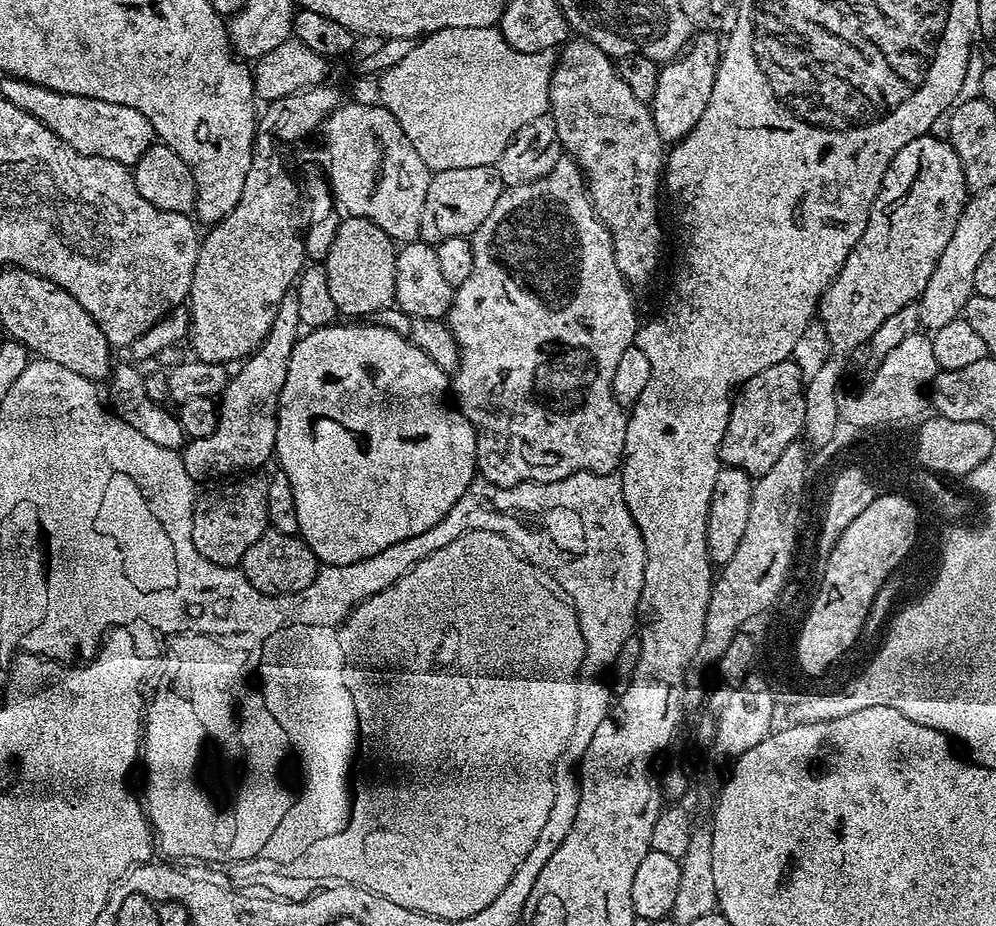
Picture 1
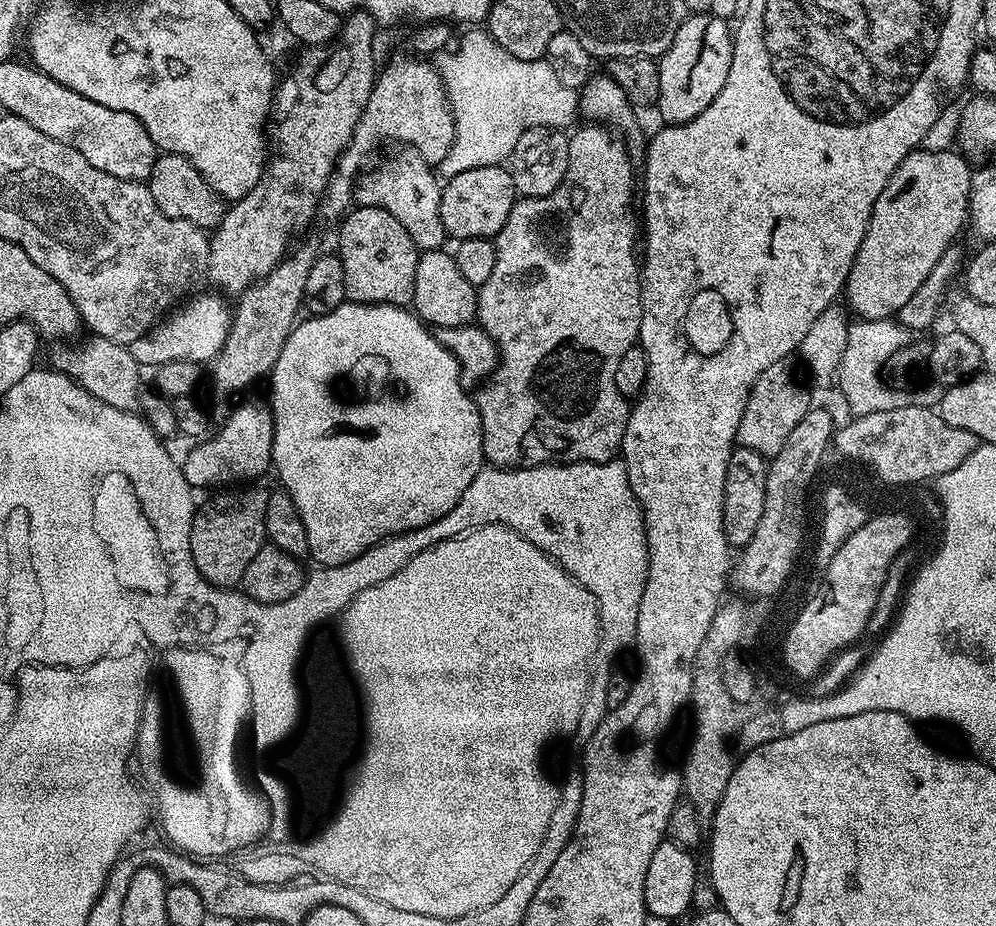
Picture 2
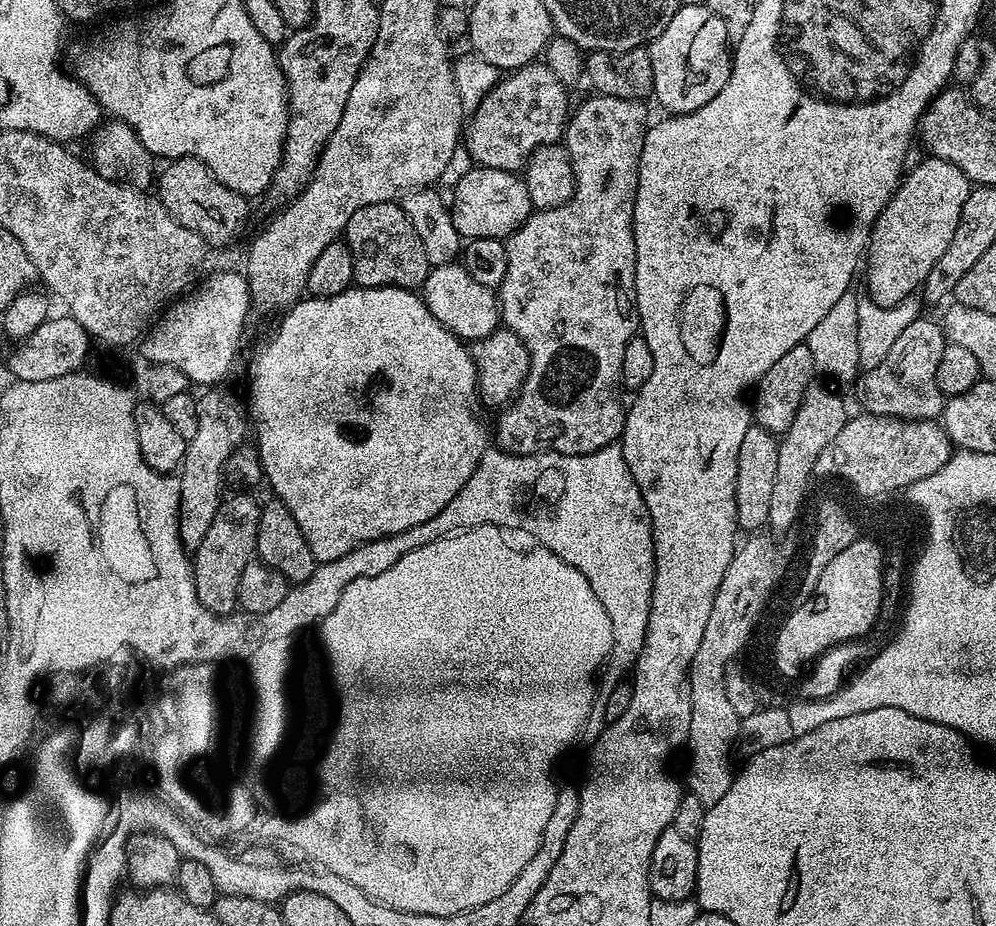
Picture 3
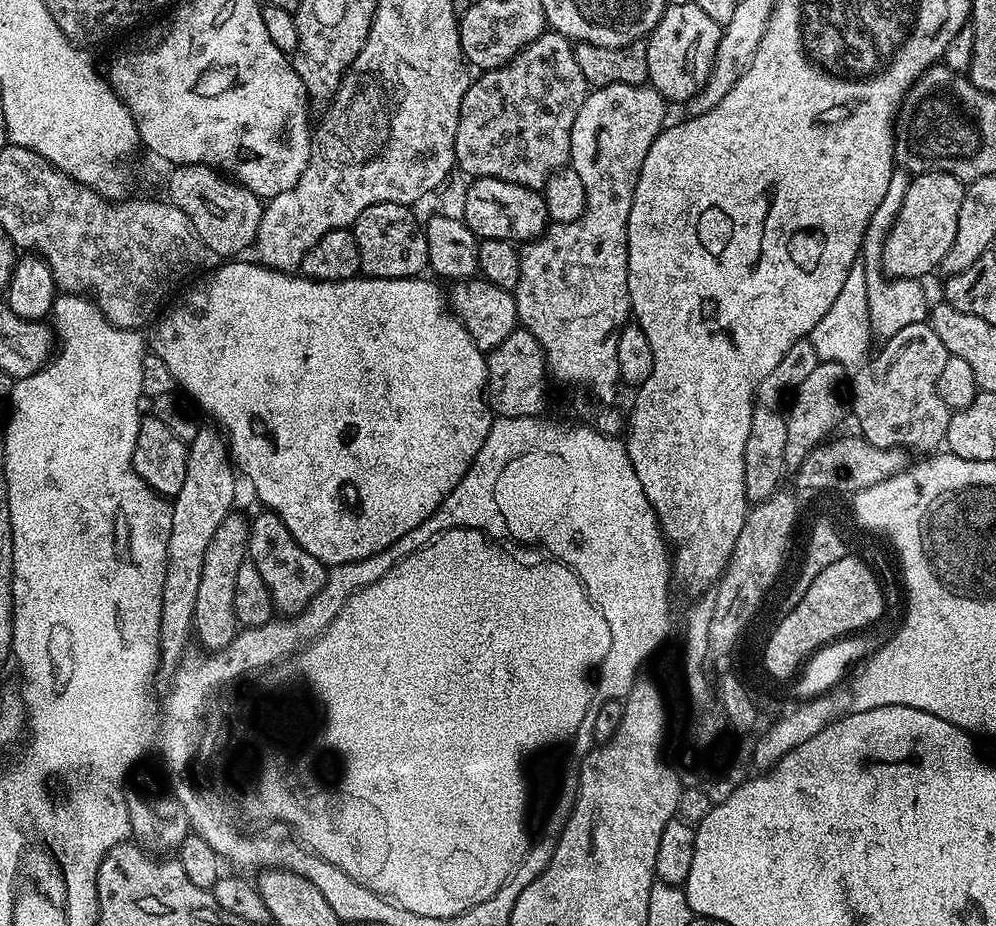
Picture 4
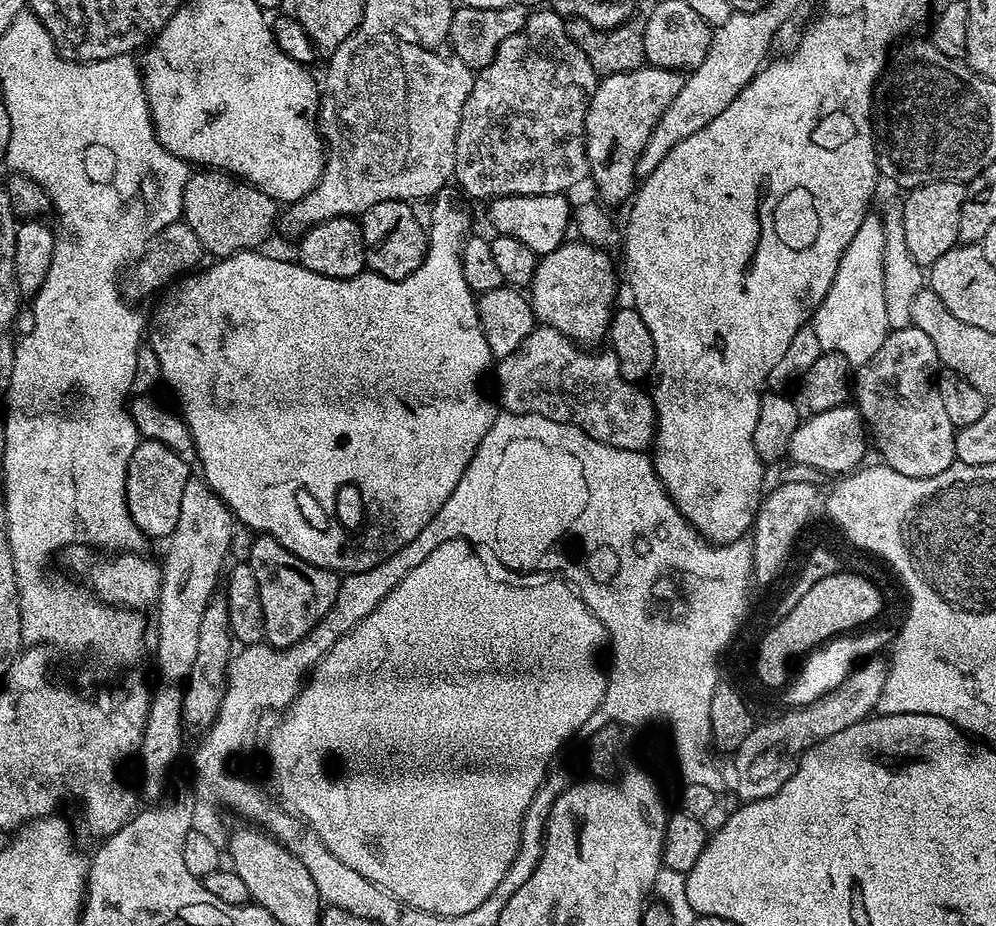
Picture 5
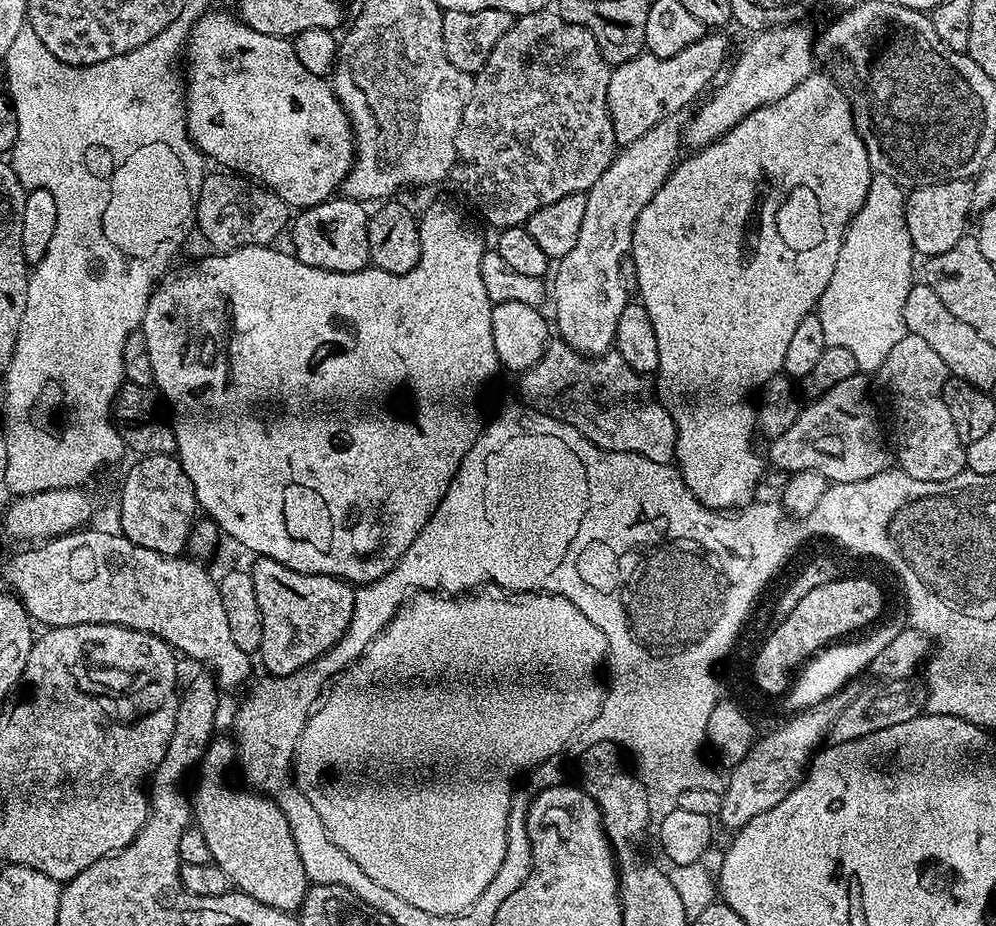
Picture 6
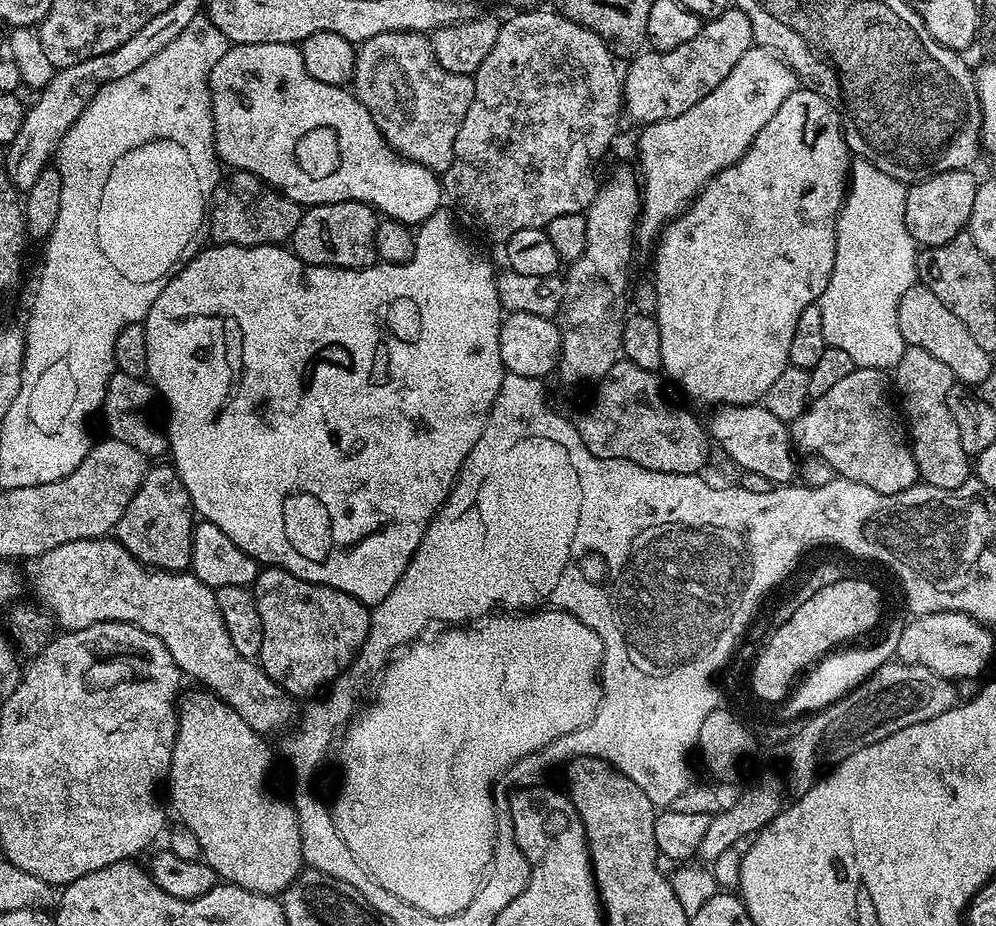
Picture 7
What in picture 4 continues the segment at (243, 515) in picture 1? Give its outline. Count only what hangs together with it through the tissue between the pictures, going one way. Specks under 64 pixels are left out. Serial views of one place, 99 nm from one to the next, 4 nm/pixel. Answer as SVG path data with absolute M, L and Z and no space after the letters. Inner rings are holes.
M233 510L218 526L217 533L210 540L210 547L206 550L206 559L202 562L202 579L201 585L198 586L198 599L194 602L194 622L192 627L195 635L200 636L200 644L204 648L209 648L209 653L218 653L224 648L228 648L236 640L238 635L238 625L236 615L234 614L234 586L238 579L238 570L246 563L248 554L248 526L249 517L246 515L239 516L239 511Z

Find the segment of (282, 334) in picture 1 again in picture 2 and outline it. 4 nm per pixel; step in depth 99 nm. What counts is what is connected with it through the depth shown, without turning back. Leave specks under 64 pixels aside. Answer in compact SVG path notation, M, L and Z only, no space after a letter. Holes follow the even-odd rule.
M241 399L236 409L228 416L228 421L220 428L220 433L209 435L201 439L197 448L188 452L188 457L183 457L182 467L186 482L193 490L208 488L211 484L224 484L220 486L240 486L245 482L256 482L264 471L272 468L272 447L274 446L274 422L272 409L267 403L259 404L256 400Z

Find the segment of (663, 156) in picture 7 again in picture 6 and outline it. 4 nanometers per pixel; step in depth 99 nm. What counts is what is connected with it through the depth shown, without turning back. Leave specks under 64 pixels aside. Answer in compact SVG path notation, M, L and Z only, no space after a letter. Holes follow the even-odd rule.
M793 22L787 26L778 28L767 28L765 32L755 33L751 37L752 40L744 48L744 53L737 60L732 70L723 77L724 85L697 110L696 116L688 116L684 125L684 135L682 137L685 145L689 144L689 149L699 150L707 144L712 144L720 136L726 135L734 125L742 122L742 118L749 116L754 110L758 110L762 106L772 104L778 98L782 98L798 87L808 76L813 75L812 68L812 44L814 48L814 36L812 40L812 32L808 28L803 28L803 23Z

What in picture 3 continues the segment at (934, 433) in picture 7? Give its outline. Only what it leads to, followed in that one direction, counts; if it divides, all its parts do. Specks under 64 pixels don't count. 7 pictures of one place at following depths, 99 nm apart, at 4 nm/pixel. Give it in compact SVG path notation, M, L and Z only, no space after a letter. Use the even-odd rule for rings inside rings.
M919 316L904 327L885 356L863 375L862 398L869 415L892 419L931 420L944 411L945 395L938 390L937 368L947 344L943 327Z

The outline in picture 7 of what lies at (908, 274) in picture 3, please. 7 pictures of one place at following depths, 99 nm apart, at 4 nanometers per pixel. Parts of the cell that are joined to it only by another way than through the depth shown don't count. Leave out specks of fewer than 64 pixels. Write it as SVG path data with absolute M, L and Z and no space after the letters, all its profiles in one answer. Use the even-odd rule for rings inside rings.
M946 170L907 185L906 230L924 248L942 246L968 227L978 176L972 170Z

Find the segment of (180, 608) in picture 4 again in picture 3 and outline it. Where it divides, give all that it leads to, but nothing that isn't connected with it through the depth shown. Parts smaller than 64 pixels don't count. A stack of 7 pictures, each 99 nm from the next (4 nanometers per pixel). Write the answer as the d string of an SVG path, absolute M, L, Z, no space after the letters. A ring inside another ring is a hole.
M212 386L199 393L196 405L198 406L198 431L187 437L188 449L184 455L184 463L178 472L180 482L180 540L185 549L195 550L206 538L206 530L210 530L210 522L214 522L214 514L218 514L220 502L225 495L224 480L226 481L226 465L228 459L241 447L246 432L246 408L232 392L227 392L224 386Z

